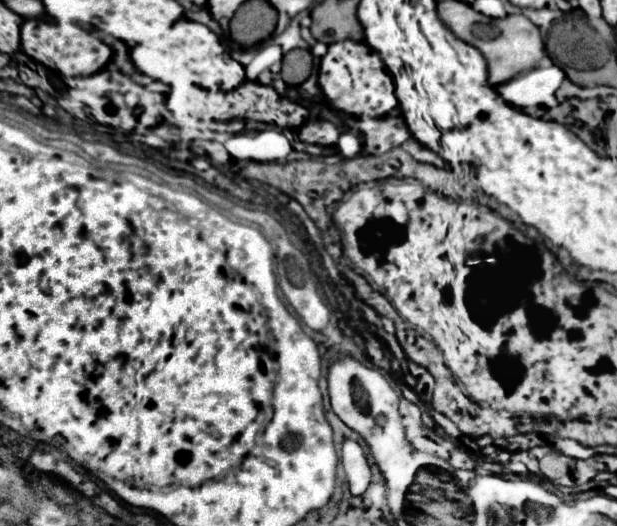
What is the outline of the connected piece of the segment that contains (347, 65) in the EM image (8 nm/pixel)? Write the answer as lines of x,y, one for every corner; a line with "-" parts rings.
343,40
329,44
329,50
319,64
319,86
335,108
357,118
385,116
399,104
393,76
385,70
381,56
363,42

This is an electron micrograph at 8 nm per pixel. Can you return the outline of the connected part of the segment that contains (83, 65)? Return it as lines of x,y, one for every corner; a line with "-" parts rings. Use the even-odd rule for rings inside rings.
37,18
25,20
21,28
21,46
25,54
41,62
43,66
57,71
62,77
86,77
99,72
113,56
113,50
101,42
95,34
83,30
79,24
69,24
69,28
61,28
59,24
41,22

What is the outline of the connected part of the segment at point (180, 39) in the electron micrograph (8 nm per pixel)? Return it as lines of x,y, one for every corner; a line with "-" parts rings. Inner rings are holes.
187,18
175,22
171,32
155,44
139,44
131,48
131,60
139,72
169,86
175,82
193,82
205,90
219,88
223,92
229,92
245,82
245,68
231,58
231,54
223,48
219,36
205,24
191,22

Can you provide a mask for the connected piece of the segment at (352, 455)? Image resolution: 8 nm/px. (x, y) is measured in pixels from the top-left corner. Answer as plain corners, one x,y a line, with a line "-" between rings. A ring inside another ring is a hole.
345,440
341,450
341,464
347,474
347,482
353,496
361,496
371,484
371,466
359,442

